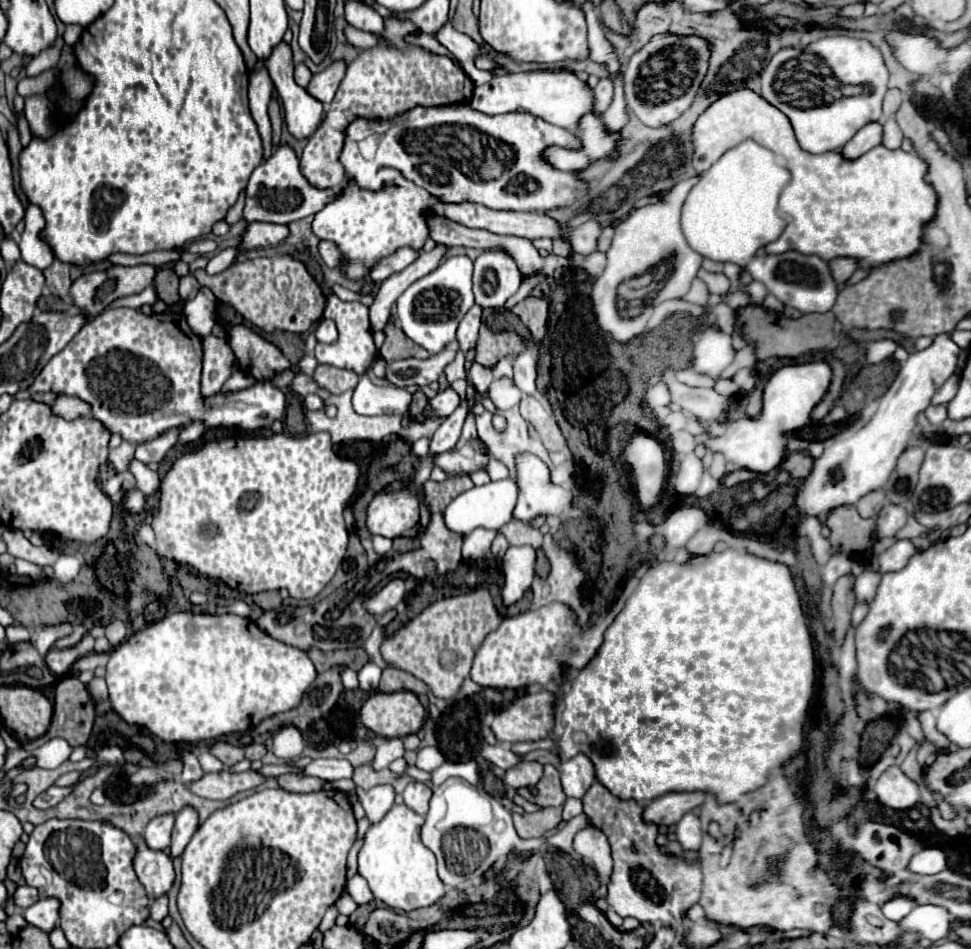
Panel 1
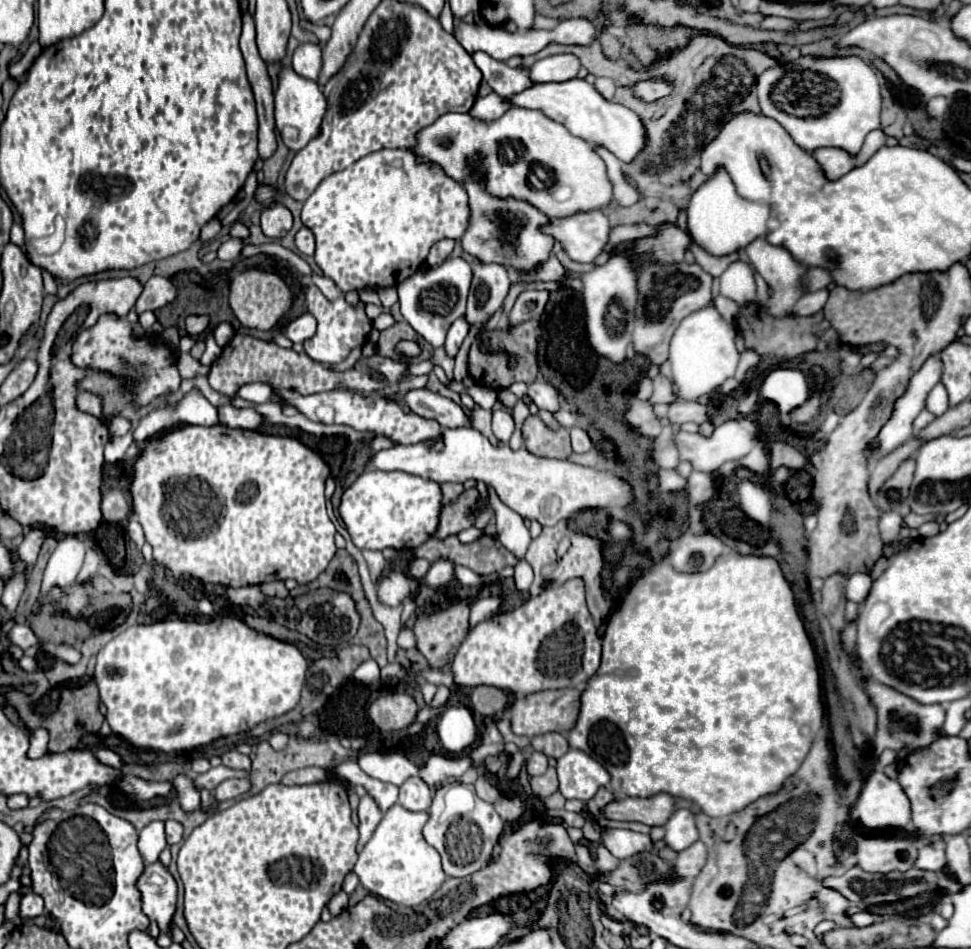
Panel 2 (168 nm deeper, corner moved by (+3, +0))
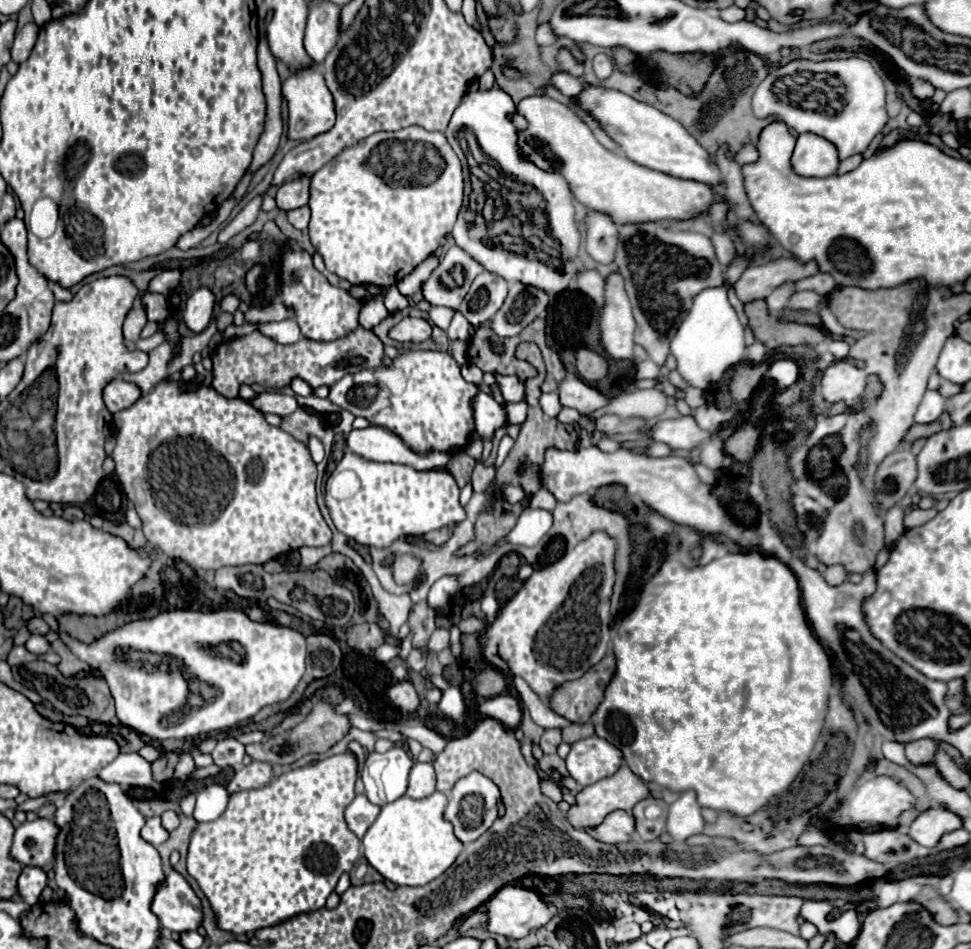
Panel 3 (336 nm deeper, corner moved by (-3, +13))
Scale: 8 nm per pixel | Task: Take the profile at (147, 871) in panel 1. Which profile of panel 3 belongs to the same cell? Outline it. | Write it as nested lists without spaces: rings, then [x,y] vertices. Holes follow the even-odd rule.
[[[170,871],[164,885],[156,891],[152,911],[160,919],[162,929],[168,931],[196,931],[202,923],[202,903],[188,881],[176,871]]]

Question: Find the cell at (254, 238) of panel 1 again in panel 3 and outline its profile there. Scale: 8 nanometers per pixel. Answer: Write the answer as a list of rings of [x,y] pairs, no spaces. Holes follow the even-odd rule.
[[[302,175],[298,179],[294,179],[292,183],[284,183],[278,193],[276,193],[276,203],[282,211],[290,211],[290,209],[298,209],[302,205],[308,203],[310,197],[310,177]]]

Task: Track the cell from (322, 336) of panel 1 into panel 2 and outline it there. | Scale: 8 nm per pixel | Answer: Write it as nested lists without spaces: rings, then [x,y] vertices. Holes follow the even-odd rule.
[[[302,314],[300,318],[292,320],[286,328],[284,334],[292,340],[292,342],[304,342],[308,338],[312,338],[316,334],[316,318],[312,314]]]

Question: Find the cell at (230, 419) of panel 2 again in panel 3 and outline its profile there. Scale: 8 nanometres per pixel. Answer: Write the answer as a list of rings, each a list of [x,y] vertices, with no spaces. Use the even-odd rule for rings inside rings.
[[[358,327],[352,333],[336,339],[336,341],[308,341],[302,337],[292,345],[280,345],[270,337],[254,331],[244,337],[234,337],[224,341],[212,353],[214,361],[214,381],[212,387],[224,397],[238,397],[240,385],[262,385],[266,389],[282,389],[288,387],[294,377],[304,379],[312,387],[334,385],[346,373],[356,373],[360,369],[374,369],[382,365],[384,345],[382,341],[368,329]]]

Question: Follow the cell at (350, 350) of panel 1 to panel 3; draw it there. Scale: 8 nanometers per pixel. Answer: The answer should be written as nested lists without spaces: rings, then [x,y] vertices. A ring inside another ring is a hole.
[[[286,249],[280,255],[280,299],[294,313],[296,323],[304,337],[314,341],[334,341],[358,327],[360,299],[354,299],[350,291],[334,287],[328,279],[314,269],[310,253],[304,249]]]

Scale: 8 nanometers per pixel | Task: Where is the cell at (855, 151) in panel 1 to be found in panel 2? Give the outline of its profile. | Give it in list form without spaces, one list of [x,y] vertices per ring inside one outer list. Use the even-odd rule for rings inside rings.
[[[822,148],[822,150],[814,150],[814,158],[822,166],[822,170],[826,170],[826,176],[830,180],[836,180],[836,178],[844,176],[856,164],[856,156],[844,152],[842,148]]]

